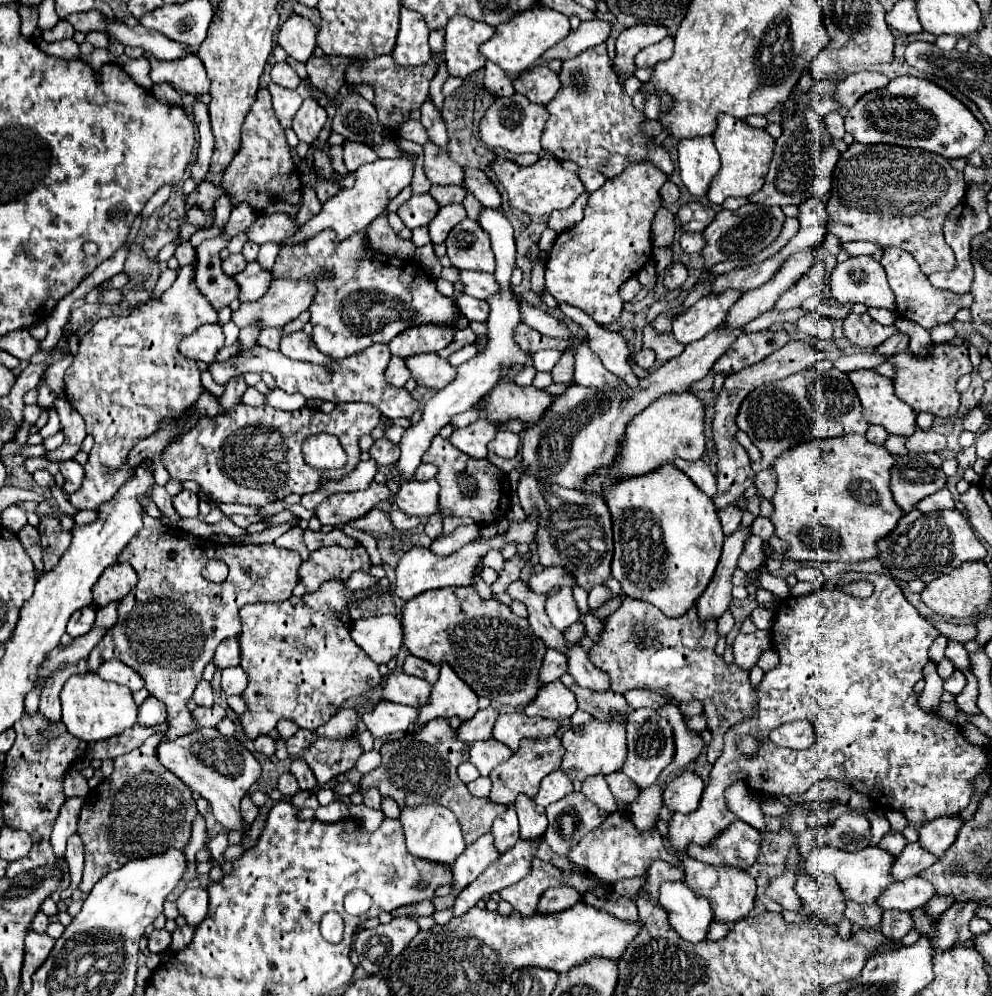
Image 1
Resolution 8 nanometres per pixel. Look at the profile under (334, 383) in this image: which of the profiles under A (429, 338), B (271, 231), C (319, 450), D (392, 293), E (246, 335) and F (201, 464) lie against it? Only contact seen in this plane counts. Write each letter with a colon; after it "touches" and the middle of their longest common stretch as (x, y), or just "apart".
A: touches (389, 349)
B: apart
C: apart
D: touches (360, 351)
E: touches (250, 348)
F: touches (364, 402)

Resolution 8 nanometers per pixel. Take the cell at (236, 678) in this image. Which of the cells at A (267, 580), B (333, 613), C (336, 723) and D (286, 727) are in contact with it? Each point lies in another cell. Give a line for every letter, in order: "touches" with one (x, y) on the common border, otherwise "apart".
A: touches (230, 666)
B: touches (247, 679)
C: apart
D: apart

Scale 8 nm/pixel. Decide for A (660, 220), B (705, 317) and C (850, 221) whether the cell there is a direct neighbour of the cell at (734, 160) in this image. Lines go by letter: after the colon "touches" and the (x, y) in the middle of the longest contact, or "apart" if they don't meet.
A: apart
B: apart
C: apart

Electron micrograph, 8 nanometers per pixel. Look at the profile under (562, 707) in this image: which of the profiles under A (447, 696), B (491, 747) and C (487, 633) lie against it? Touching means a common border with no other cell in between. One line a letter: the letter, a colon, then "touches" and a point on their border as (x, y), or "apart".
A: apart
B: apart
C: touches (534, 697)

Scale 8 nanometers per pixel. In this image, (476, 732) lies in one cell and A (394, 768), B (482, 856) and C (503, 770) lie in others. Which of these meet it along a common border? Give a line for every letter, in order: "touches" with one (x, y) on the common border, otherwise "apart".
A: touches (460, 738)
B: apart
C: apart

